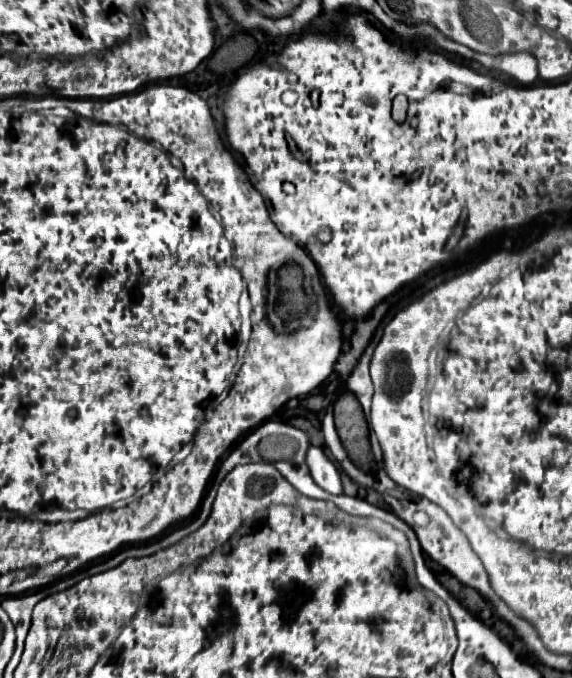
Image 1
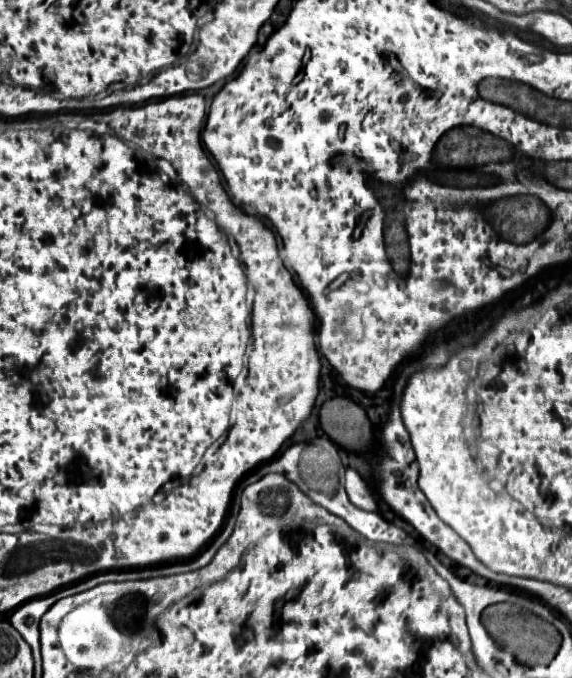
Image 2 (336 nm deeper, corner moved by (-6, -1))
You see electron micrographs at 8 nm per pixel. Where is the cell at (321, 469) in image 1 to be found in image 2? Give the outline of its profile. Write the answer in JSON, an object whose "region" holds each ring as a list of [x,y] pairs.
{"region":[[[347,469],[345,471],[345,491],[349,501],[365,511],[375,511],[377,509],[377,501],[375,501],[375,493],[373,489],[365,483],[365,479],[355,471],[355,469]]]}

